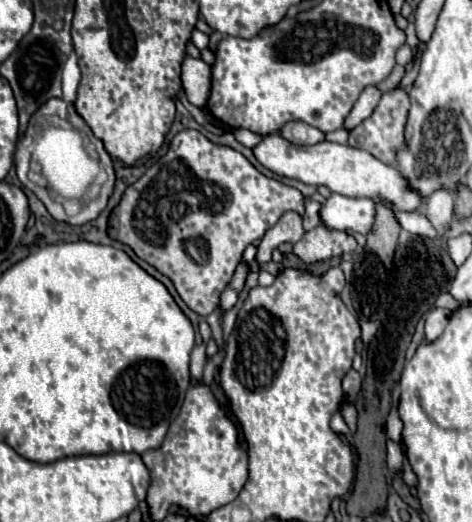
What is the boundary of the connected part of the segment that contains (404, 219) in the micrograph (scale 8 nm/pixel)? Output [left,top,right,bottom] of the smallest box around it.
[391,209,433,235]

